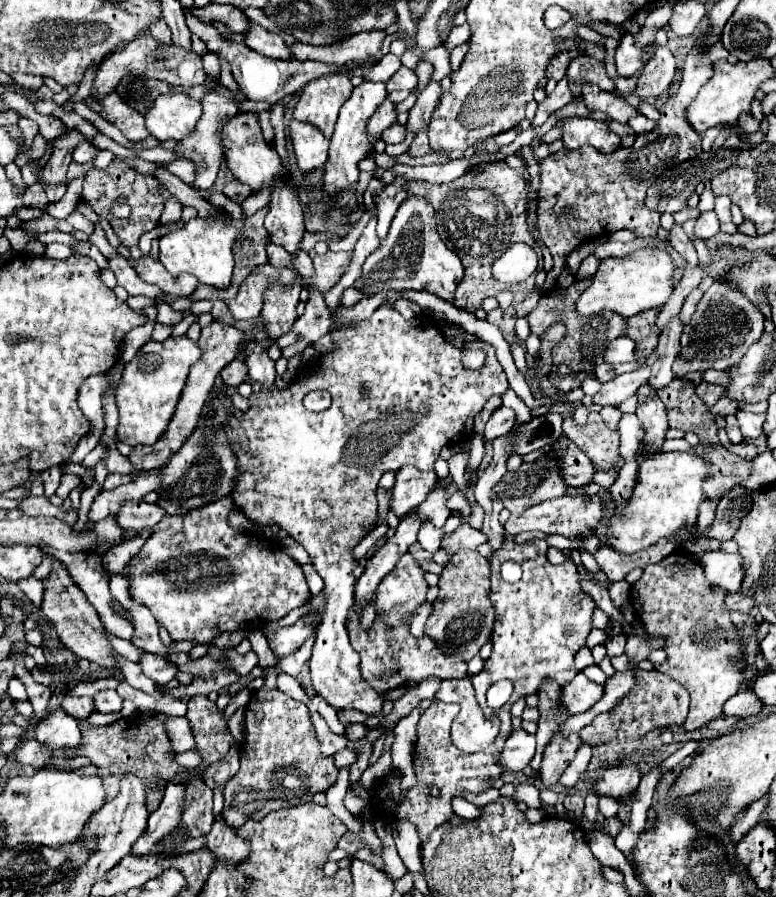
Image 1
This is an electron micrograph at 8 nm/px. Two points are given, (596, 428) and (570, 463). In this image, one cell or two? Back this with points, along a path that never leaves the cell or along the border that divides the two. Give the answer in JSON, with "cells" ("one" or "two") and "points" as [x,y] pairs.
{"cells":"two","points":[[566,438],[572,440],[585,454],[587,454],[587,456],[589,456],[591,460],[593,460],[593,462],[596,464],[596,471]]}

